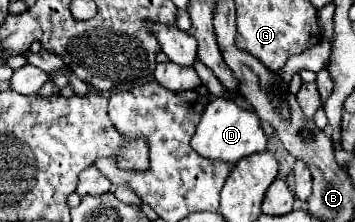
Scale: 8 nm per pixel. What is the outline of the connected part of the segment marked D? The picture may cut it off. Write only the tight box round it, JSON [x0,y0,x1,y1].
[191,98,267,164]

